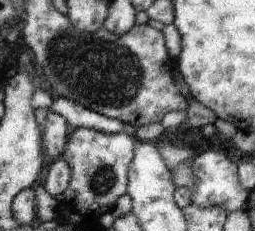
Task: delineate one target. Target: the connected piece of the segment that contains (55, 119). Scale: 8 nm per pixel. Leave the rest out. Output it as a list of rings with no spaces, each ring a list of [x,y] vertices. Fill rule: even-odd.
[[[48,110],[42,126],[44,126],[44,130],[41,131],[43,154],[49,163],[60,159],[65,153],[69,134],[73,127],[64,115],[50,110]]]

